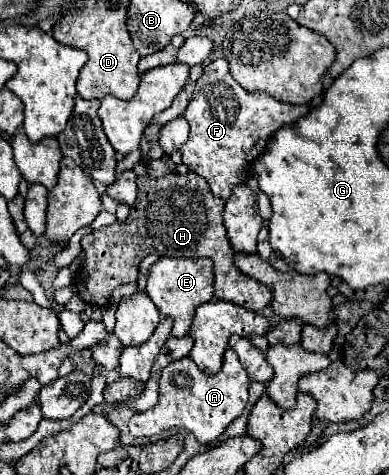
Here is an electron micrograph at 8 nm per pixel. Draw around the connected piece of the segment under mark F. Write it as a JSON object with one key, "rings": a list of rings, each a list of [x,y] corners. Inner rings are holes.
{"rings":[[[216,59],[204,67],[202,77],[196,81],[194,97],[184,113],[190,123],[190,137],[180,147],[182,163],[204,177],[210,191],[226,201],[232,187],[244,183],[240,171],[252,167],[258,155],[264,153],[270,135],[282,129],[282,125],[292,125],[308,111],[308,105],[298,107],[280,103],[266,93],[248,93],[232,79],[228,61]]]}

